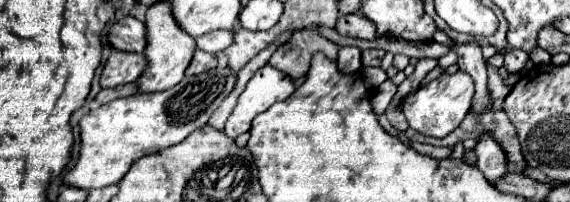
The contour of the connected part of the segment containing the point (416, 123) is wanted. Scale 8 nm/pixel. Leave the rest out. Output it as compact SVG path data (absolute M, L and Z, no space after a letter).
M458 69L454 75L442 73L438 79L426 83L426 85L420 85L420 89L416 93L408 95L400 107L402 107L402 113L408 121L408 125L412 129L416 129L418 133L422 133L426 137L446 137L462 123L462 119L470 111L472 97L474 97L472 77L468 77L468 73Z

